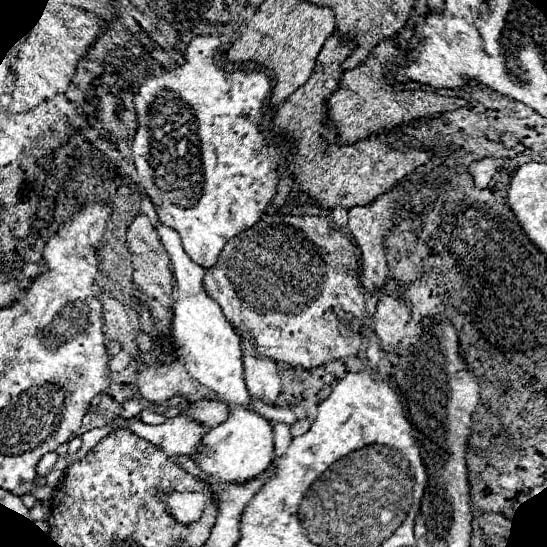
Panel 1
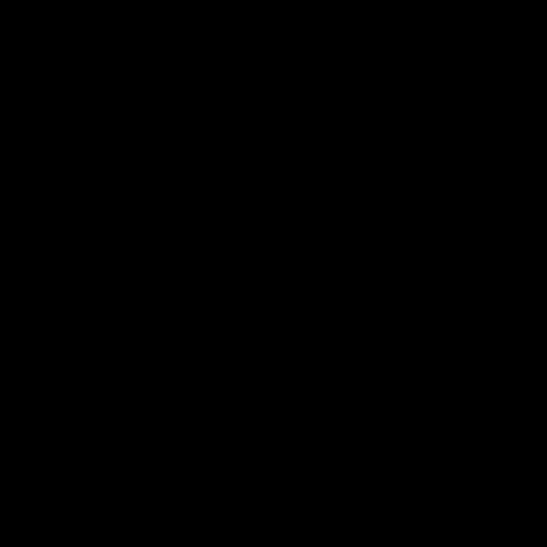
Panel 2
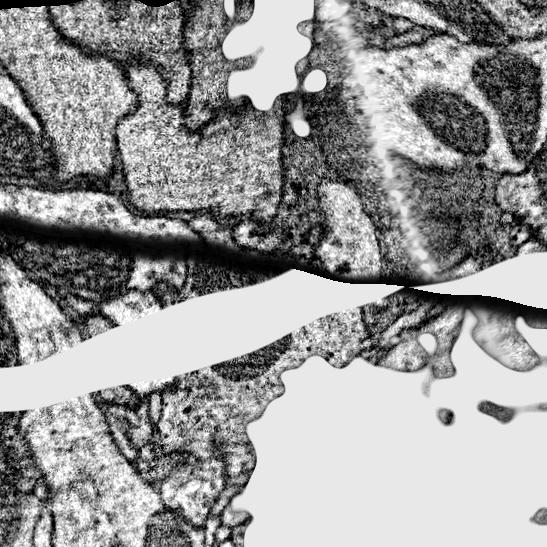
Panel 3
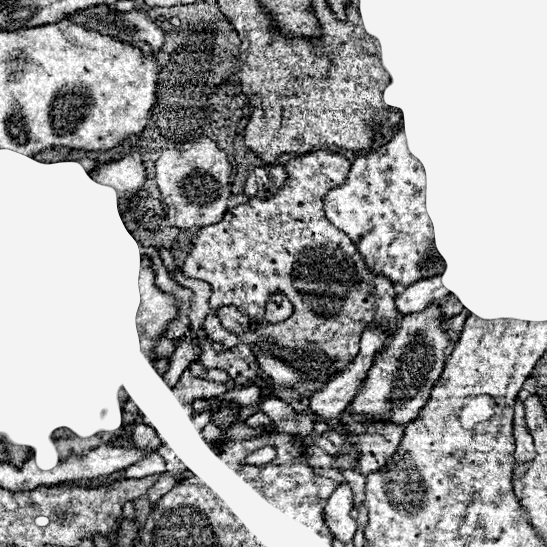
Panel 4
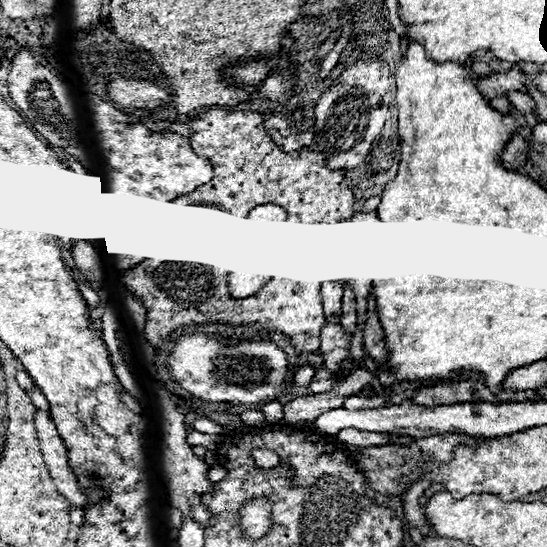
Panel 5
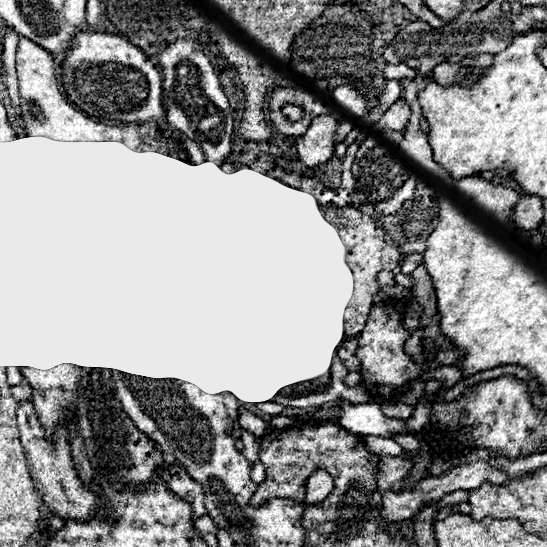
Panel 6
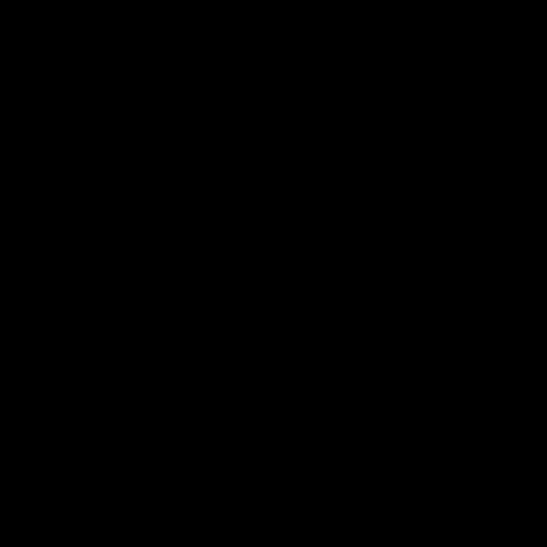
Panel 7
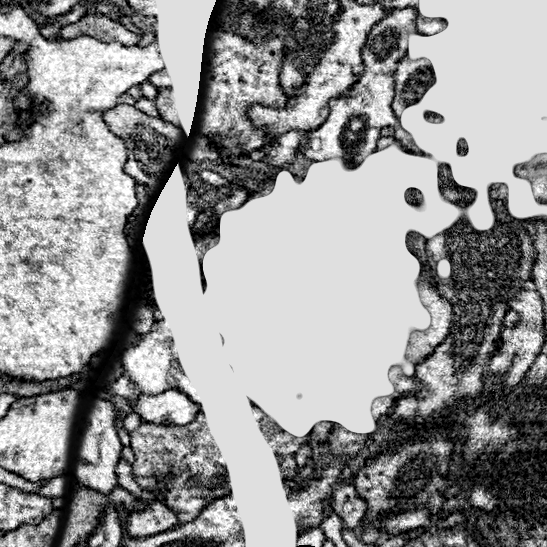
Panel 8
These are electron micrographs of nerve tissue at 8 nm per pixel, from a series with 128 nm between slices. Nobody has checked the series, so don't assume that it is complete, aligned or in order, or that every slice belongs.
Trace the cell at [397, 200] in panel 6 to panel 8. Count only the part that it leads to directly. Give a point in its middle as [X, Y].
[154, 144]

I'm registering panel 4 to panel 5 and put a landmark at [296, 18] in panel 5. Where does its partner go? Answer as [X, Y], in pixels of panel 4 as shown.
[249, 77]

